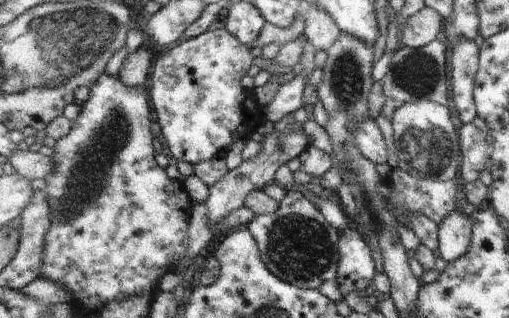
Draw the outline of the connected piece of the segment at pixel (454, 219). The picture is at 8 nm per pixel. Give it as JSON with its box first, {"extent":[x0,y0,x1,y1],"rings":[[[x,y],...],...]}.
{"extent":[439,209,473,263],"rings":[[[458,209],[453,211],[439,225],[440,255],[453,263],[469,251],[472,237],[473,223],[470,215],[465,215]]]}

